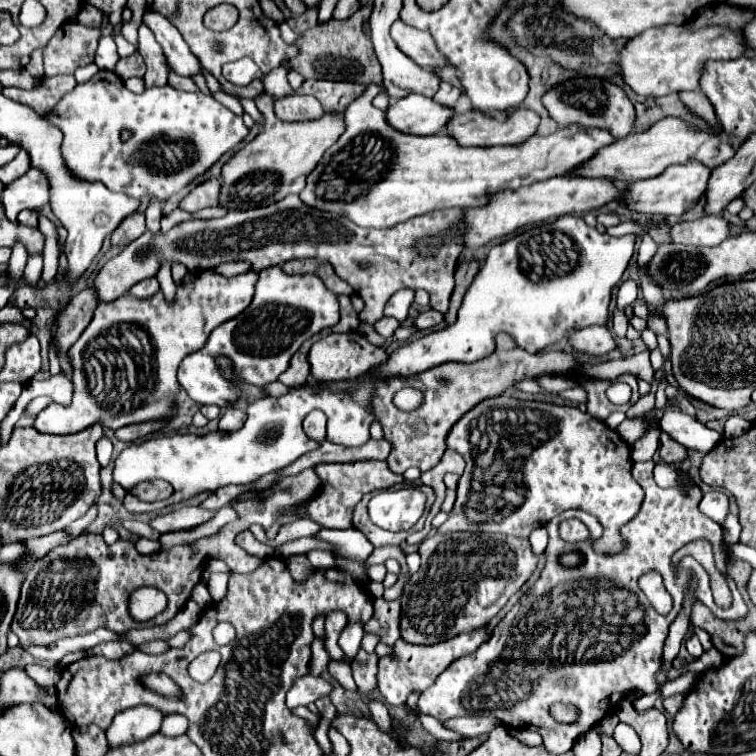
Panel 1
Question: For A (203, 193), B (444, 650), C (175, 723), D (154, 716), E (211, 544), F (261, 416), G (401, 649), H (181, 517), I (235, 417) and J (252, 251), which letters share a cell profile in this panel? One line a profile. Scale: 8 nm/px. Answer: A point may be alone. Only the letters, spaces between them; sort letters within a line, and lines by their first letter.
A
B G
C
D
E
F
H
I
J

